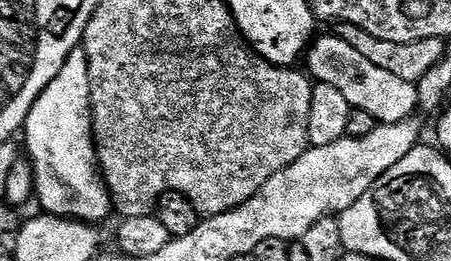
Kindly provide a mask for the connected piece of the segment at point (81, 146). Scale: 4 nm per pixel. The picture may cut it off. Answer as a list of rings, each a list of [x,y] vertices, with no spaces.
[[[75,54],[52,78],[52,82],[32,106],[24,125],[26,148],[34,168],[36,200],[52,216],[83,222],[99,222],[111,215],[110,191],[102,179],[96,137],[92,131],[90,75],[85,55]]]

